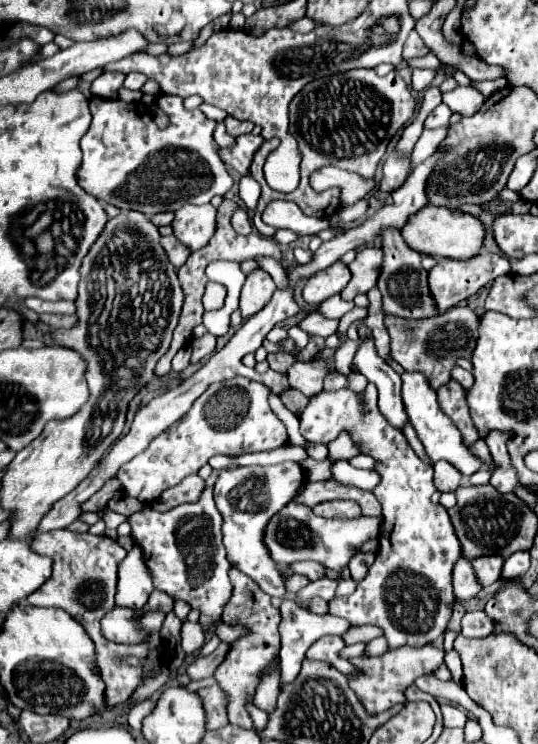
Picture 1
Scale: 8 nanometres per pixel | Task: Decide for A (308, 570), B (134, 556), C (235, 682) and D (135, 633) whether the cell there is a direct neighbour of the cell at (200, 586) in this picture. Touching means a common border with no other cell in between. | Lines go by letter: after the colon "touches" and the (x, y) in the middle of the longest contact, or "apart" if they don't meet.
A: apart
B: touches (145, 563)
C: touches (231, 592)
D: apart

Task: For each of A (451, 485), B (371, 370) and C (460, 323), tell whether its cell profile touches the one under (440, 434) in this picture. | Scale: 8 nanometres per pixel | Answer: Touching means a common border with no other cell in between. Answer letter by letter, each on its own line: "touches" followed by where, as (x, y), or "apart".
A: touches (452, 466)
B: touches (402, 399)
C: touches (424, 376)

